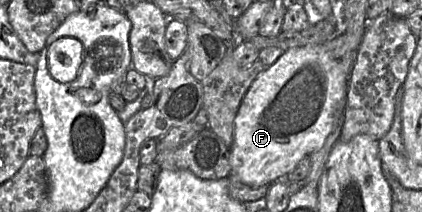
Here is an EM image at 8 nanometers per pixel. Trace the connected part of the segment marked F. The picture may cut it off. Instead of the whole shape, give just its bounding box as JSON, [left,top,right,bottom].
[230,44,354,186]

